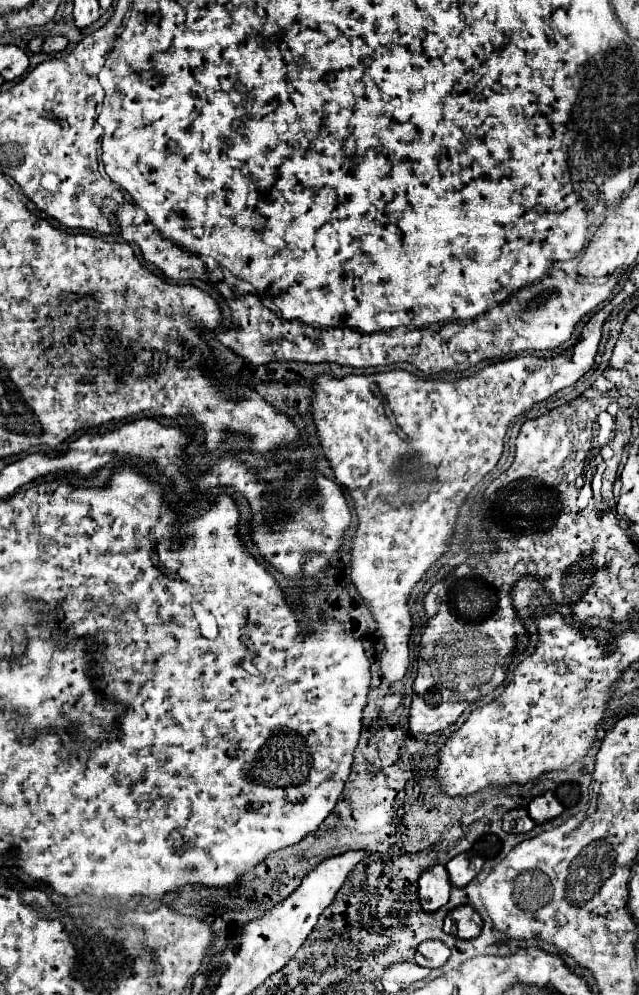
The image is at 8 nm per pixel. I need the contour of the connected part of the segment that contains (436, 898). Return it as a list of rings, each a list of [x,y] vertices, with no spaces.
[[[441,864],[427,868],[417,880],[419,902],[427,912],[439,910],[449,900],[449,892],[451,892],[449,874],[447,874],[447,868]]]

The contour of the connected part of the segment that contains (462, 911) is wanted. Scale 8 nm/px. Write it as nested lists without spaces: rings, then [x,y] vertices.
[[[463,904],[463,906],[453,908],[445,916],[445,926],[443,926],[443,930],[447,934],[463,938],[463,940],[469,940],[469,938],[477,936],[481,932],[481,928],[483,928],[483,920],[471,904]]]

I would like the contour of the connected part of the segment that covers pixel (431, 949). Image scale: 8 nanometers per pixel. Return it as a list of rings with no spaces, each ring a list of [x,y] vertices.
[[[425,940],[417,946],[415,952],[415,962],[419,966],[427,966],[427,968],[441,968],[449,958],[449,950],[447,944],[441,940]]]

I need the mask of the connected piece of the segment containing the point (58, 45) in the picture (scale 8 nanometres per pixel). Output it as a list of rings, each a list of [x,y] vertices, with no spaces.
[[[49,36],[49,38],[43,42],[43,52],[47,52],[47,54],[61,52],[61,50],[65,50],[67,42],[69,42],[69,40],[67,40],[65,36]]]

